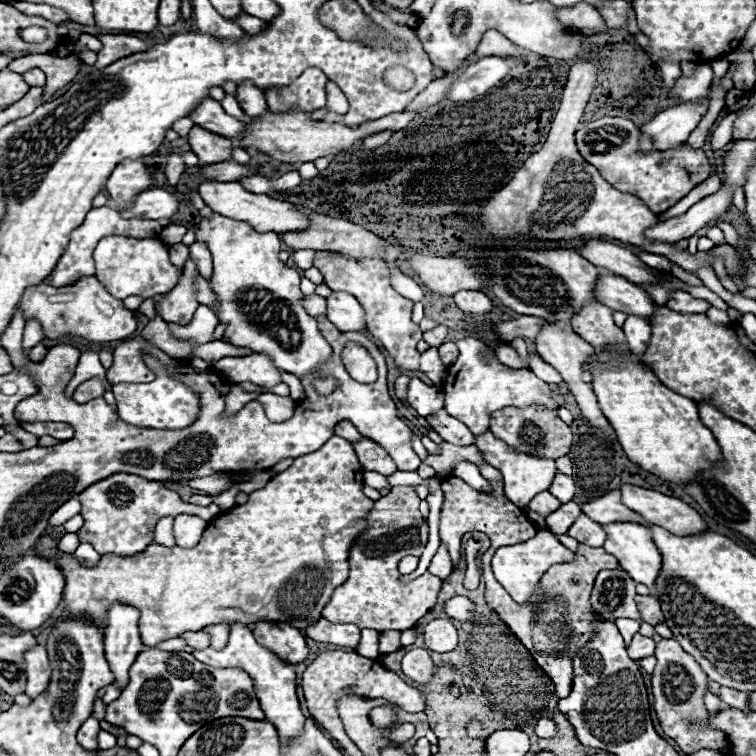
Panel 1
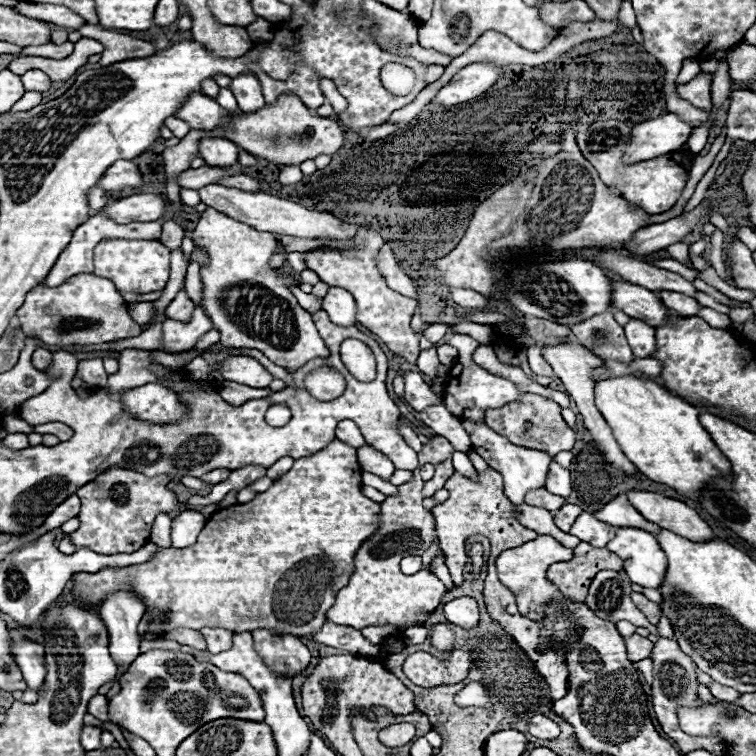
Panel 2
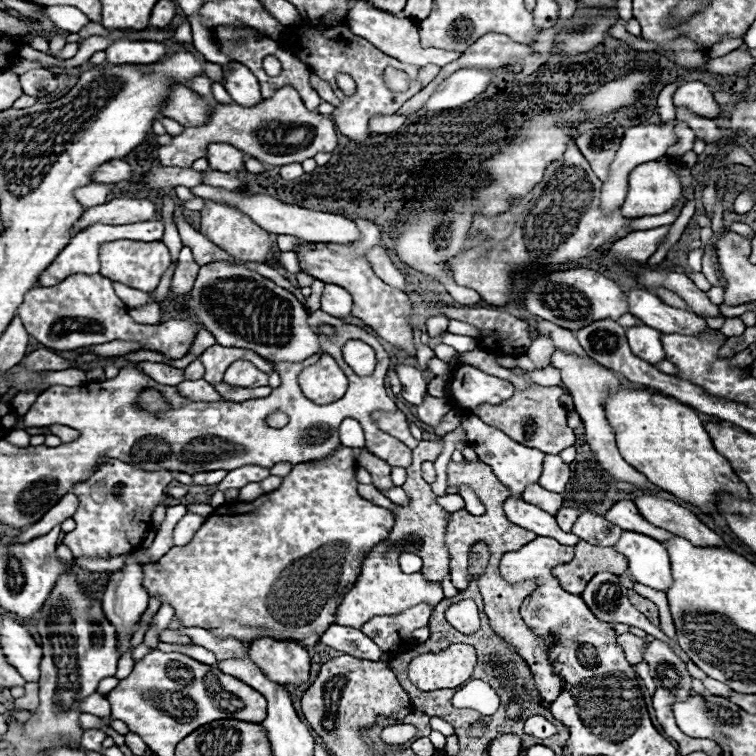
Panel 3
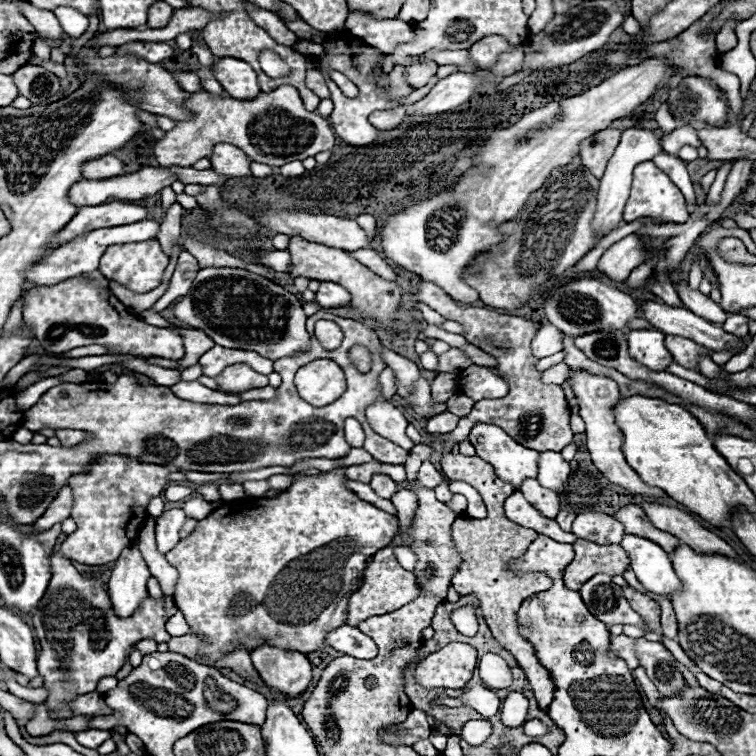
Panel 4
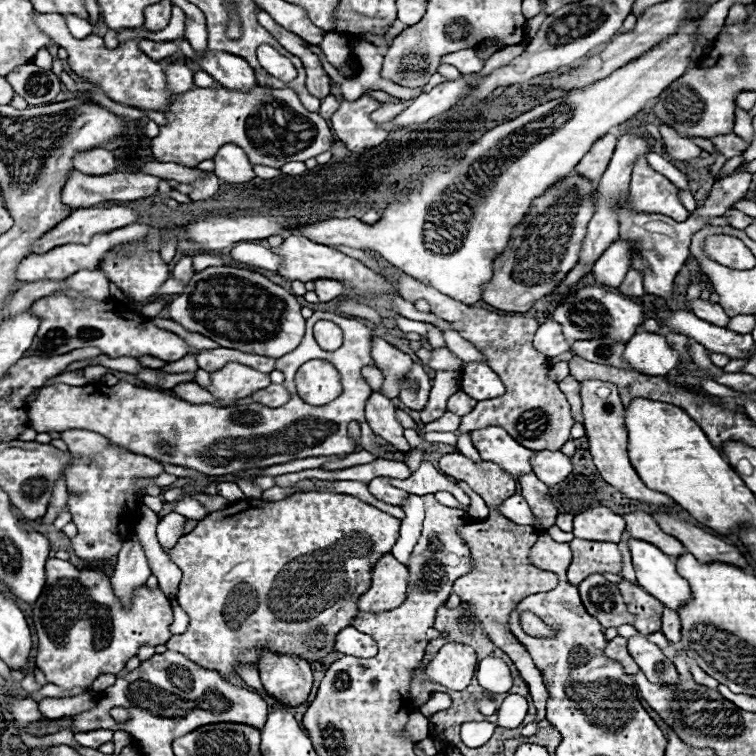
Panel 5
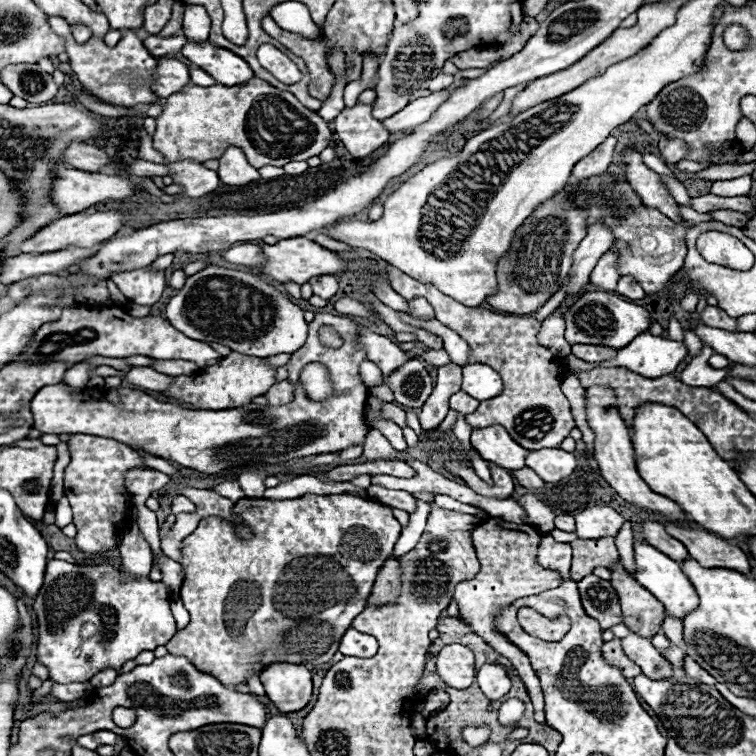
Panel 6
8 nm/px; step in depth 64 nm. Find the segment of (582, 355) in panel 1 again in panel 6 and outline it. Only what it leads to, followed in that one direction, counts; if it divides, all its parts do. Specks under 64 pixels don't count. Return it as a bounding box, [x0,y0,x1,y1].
[586,386,684,522]

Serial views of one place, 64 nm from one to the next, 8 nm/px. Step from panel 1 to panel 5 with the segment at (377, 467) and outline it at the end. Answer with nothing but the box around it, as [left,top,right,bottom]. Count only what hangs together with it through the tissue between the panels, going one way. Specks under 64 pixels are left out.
[368,478,408,506]

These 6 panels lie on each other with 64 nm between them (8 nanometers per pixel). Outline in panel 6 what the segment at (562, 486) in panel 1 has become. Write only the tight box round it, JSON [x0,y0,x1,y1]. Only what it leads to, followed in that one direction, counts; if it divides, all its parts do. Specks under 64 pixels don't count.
[526,448,576,482]

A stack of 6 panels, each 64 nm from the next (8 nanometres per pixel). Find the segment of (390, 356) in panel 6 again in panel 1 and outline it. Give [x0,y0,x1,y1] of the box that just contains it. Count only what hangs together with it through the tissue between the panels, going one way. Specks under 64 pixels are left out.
[408,378,444,416]

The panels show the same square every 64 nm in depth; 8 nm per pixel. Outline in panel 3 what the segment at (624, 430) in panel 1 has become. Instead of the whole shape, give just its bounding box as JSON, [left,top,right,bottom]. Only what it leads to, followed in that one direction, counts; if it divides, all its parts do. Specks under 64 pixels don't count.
[602,384,748,512]

